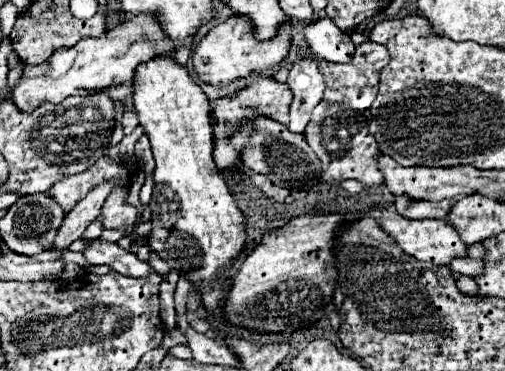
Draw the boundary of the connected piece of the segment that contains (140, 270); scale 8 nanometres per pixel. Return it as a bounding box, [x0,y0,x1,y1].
[83,239,153,277]

